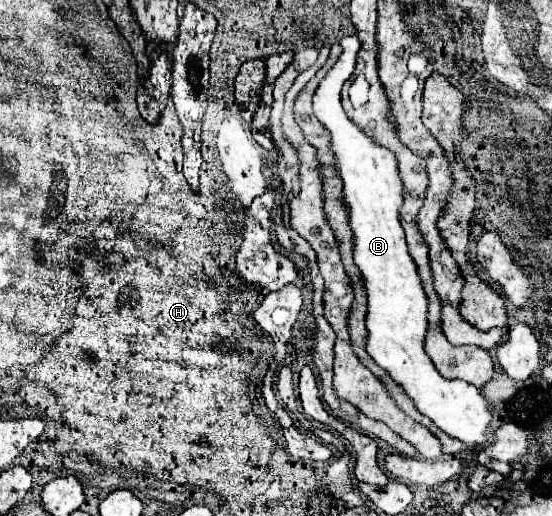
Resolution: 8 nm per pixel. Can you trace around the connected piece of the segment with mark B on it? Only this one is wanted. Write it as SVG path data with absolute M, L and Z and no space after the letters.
M350 35L344 37L340 45L344 53L314 93L314 113L332 133L332 151L336 155L338 173L344 181L344 199L350 207L354 263L358 265L368 289L366 351L398 385L402 385L408 397L416 403L418 411L430 417L442 431L460 441L484 445L490 437L492 407L484 399L482 389L458 379L444 379L424 351L424 335L428 331L428 297L424 297L424 287L420 283L416 263L408 255L406 235L400 225L398 213L404 203L404 183L400 179L398 159L390 149L378 145L376 139L364 135L364 131L360 131L360 127L344 115L340 91L356 69L360 39Z

